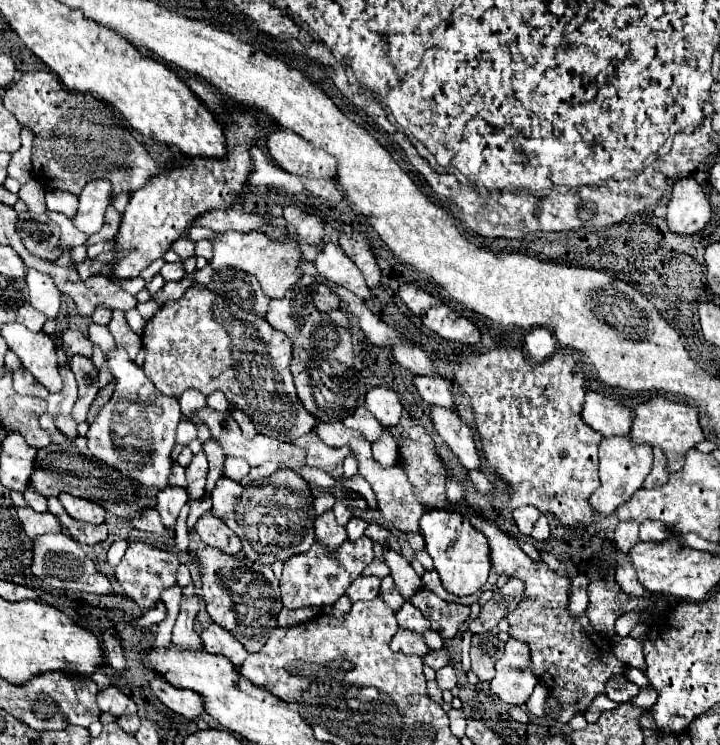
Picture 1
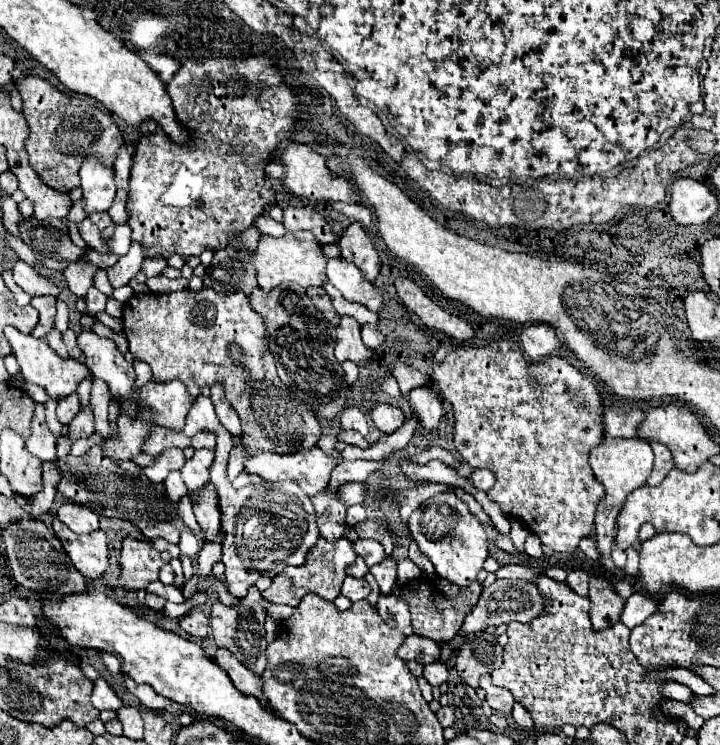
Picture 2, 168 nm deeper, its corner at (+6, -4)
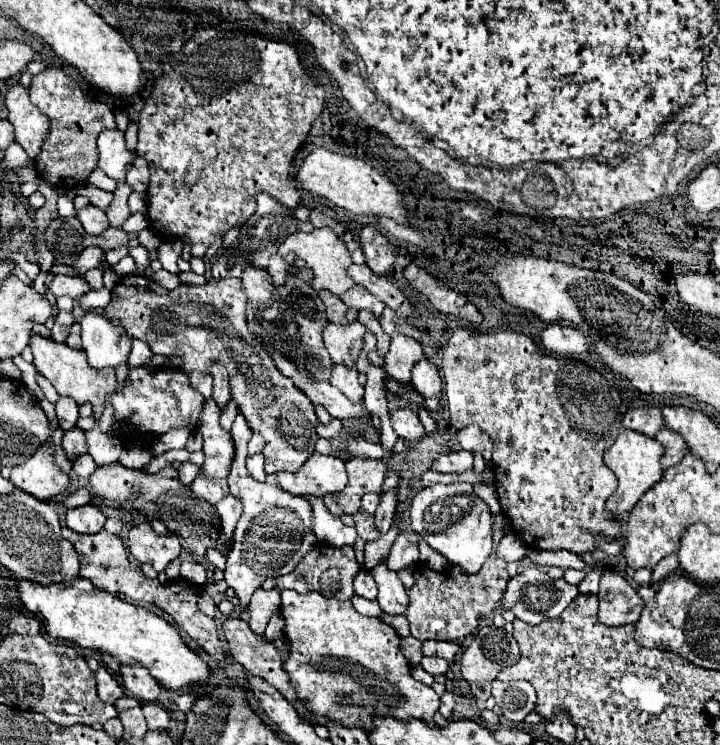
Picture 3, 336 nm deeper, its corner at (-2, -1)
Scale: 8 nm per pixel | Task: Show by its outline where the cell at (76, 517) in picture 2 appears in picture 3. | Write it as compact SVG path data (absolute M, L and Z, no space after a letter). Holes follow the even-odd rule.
M93 504L67 510L67 526L79 534L97 534L105 526L105 516Z

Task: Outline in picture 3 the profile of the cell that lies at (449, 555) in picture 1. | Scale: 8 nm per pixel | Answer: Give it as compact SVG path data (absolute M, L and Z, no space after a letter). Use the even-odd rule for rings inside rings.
M433 484L417 492L411 504L411 526L433 550L443 554L449 564L461 566L465 574L481 570L493 552L493 518L489 506L473 494L471 484Z

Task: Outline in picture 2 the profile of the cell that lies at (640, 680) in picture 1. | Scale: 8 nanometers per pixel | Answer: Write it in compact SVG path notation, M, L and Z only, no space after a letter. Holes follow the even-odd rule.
M667 681L661 686L661 692L669 699L690 703L693 697L693 692L683 684L676 681Z

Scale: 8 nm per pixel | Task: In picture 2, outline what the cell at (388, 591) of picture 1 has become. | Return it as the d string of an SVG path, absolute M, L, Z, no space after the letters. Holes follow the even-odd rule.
M387 557L385 561L373 565L369 571L371 571L373 577L377 579L381 593L383 593L383 595L385 595L385 593L391 593L391 587L393 587L393 583L397 581L397 561L395 561L393 557Z

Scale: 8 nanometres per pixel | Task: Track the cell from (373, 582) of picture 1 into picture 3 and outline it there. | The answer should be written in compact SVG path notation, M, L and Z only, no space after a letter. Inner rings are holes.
M361 570L361 572L355 576L353 586L355 586L355 594L359 594L359 596L363 596L363 598L367 598L367 600L375 600L375 596L377 596L377 586L375 586L375 582L373 582L373 578L371 578L371 574L369 574L367 570Z

